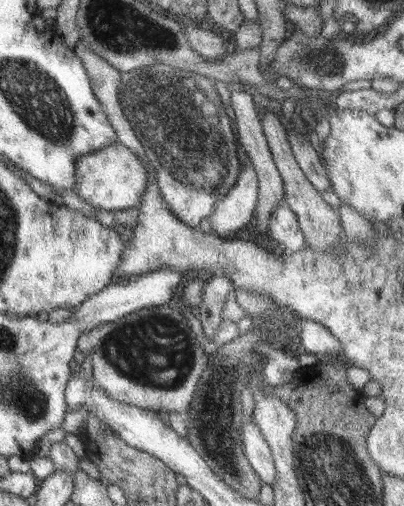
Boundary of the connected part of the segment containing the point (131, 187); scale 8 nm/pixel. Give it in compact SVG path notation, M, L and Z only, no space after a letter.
M120 141L76 158L74 169L76 195L96 210L116 212L137 208L149 184L146 165Z

